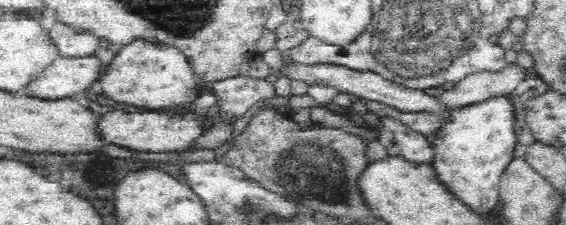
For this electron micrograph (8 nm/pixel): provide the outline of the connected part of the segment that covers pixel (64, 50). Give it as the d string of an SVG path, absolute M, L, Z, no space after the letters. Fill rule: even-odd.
M61 21L46 31L59 57L81 58L93 55L99 39L93 35L81 35Z

